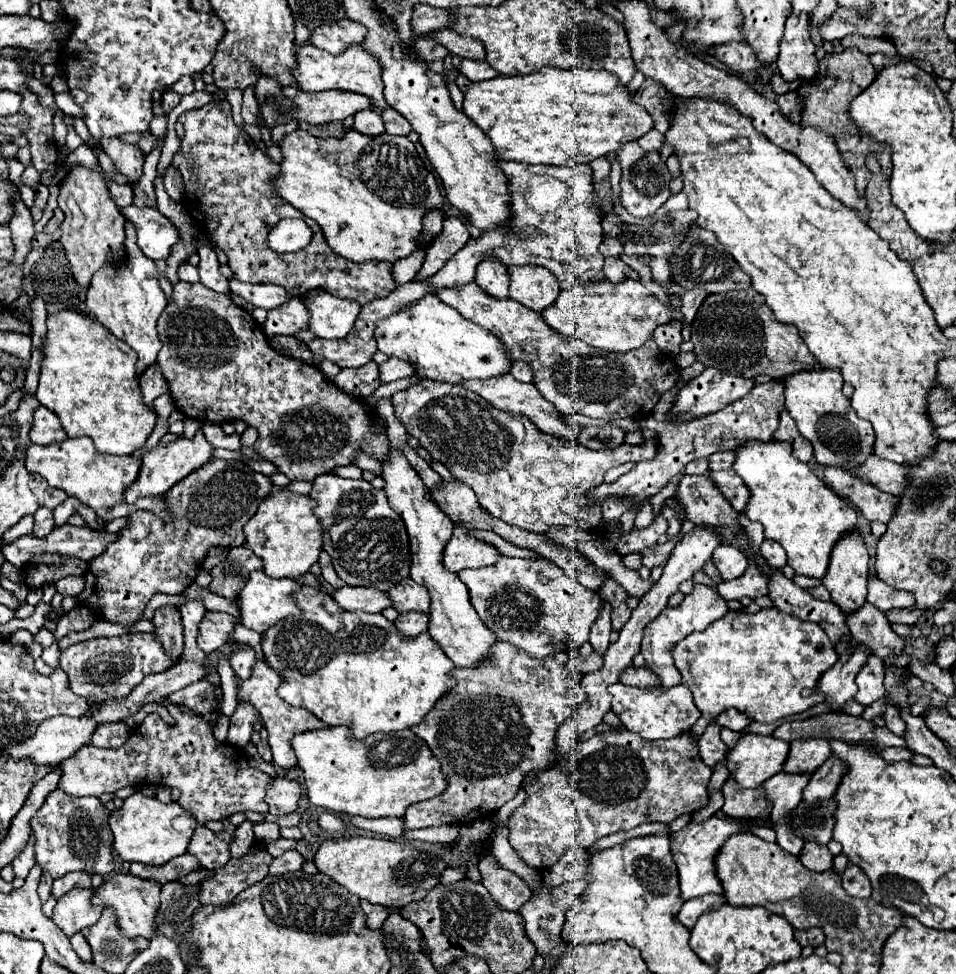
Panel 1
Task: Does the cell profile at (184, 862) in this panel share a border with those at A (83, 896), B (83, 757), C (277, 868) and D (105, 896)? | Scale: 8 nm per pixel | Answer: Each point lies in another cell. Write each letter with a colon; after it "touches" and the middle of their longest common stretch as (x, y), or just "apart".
A: apart
B: touches (196, 857)
C: apart
D: touches (145, 878)

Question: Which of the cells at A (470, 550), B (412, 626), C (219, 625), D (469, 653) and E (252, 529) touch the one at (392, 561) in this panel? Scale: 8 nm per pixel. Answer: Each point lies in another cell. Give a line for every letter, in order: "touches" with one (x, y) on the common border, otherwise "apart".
A: apart
B: apart
C: apart
D: touches (405, 528)
E: touches (317, 516)

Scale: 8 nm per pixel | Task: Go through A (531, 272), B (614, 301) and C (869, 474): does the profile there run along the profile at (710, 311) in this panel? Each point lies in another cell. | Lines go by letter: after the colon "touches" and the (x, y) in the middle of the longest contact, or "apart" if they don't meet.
A: apart
B: apart
C: apart

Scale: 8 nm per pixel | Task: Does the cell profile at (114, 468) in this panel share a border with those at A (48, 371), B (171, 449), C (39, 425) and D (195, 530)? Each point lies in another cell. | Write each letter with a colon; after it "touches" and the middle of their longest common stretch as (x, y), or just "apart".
A: touches (96, 446)
B: touches (151, 496)
C: touches (50, 444)
D: touches (153, 511)

